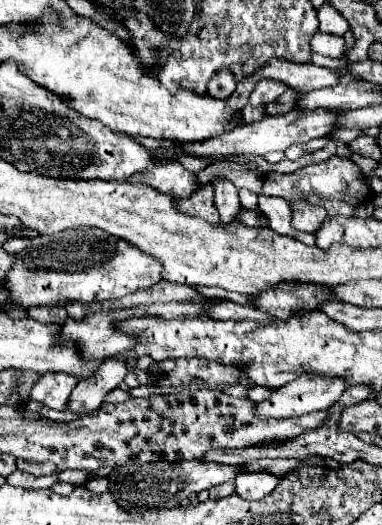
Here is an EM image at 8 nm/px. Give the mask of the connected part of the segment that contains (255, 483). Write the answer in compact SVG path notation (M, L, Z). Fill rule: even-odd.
M249 472L247 476L237 476L235 478L235 494L247 500L261 500L265 494L269 494L277 484L279 476L273 474L257 474Z

